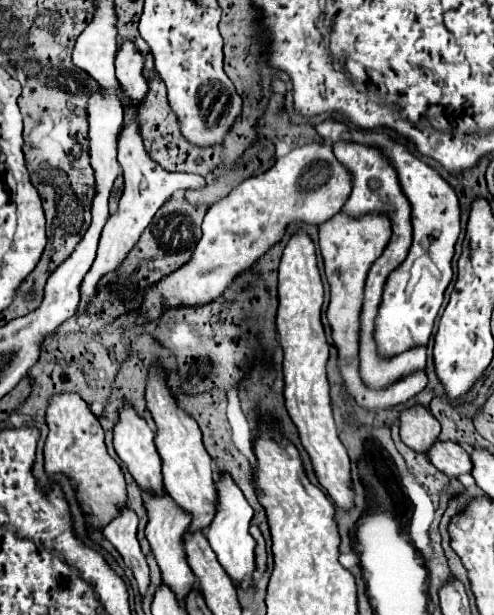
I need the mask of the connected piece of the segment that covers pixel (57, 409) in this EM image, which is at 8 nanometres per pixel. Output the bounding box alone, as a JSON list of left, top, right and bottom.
[44,394,128,530]

